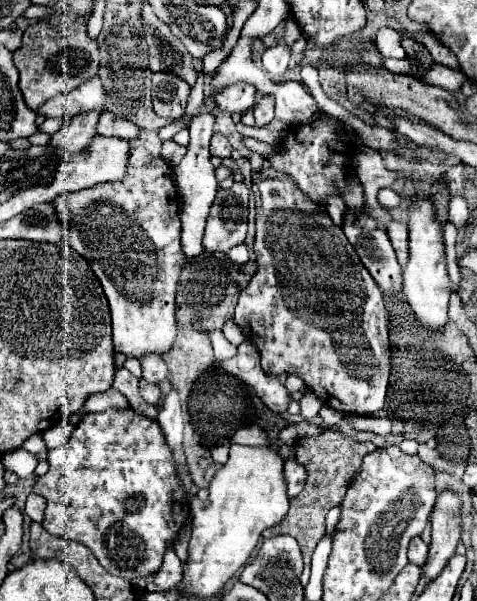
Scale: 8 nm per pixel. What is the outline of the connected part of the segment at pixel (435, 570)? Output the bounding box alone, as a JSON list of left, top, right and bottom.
[422,490,460,582]

